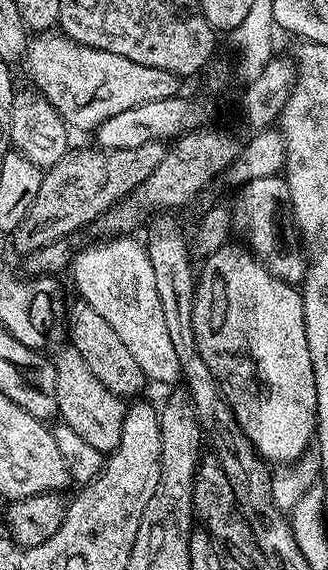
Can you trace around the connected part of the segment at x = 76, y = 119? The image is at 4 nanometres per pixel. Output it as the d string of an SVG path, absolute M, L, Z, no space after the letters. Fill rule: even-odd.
M61 33L35 34L29 40L24 63L30 66L33 86L53 103L67 128L75 132L93 132L108 117L124 113L124 109L136 109L136 105L148 105L148 101L173 99L179 94L179 76L170 71L128 61L120 53L80 45Z

